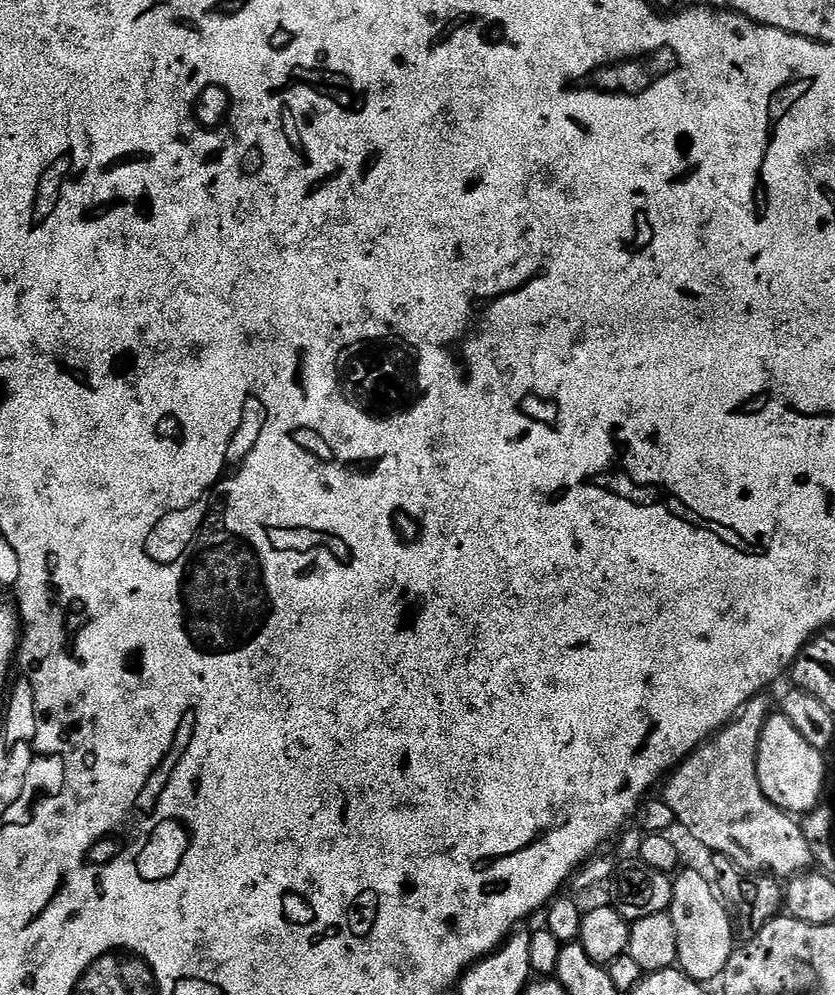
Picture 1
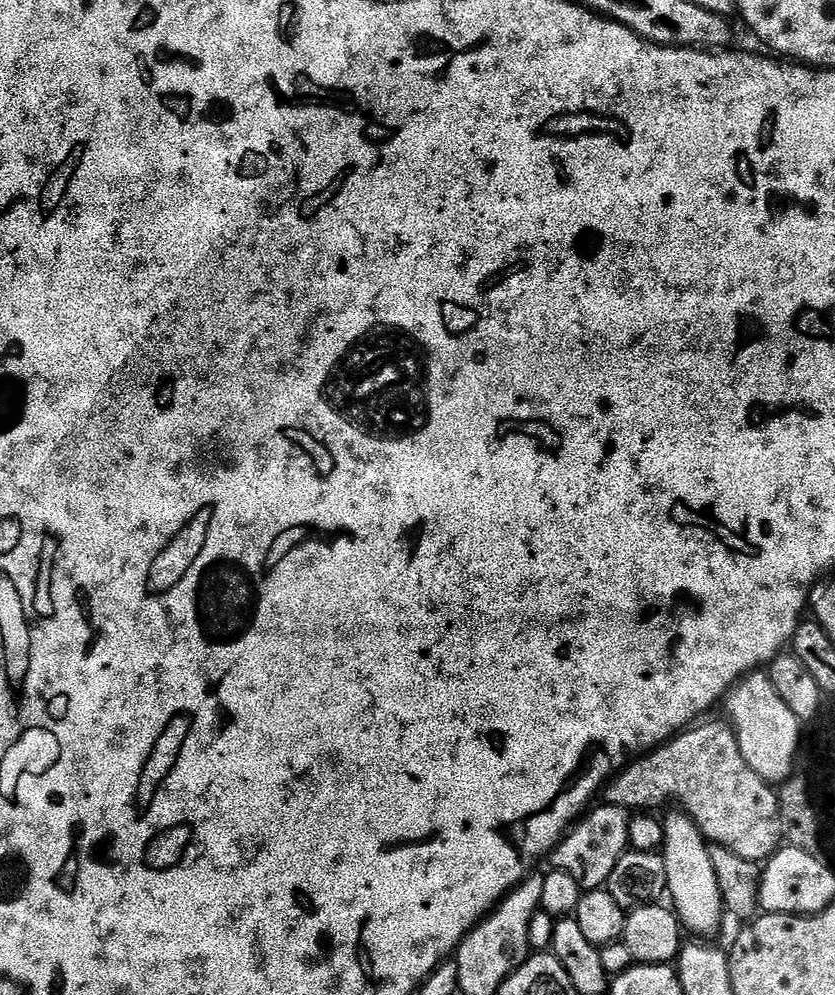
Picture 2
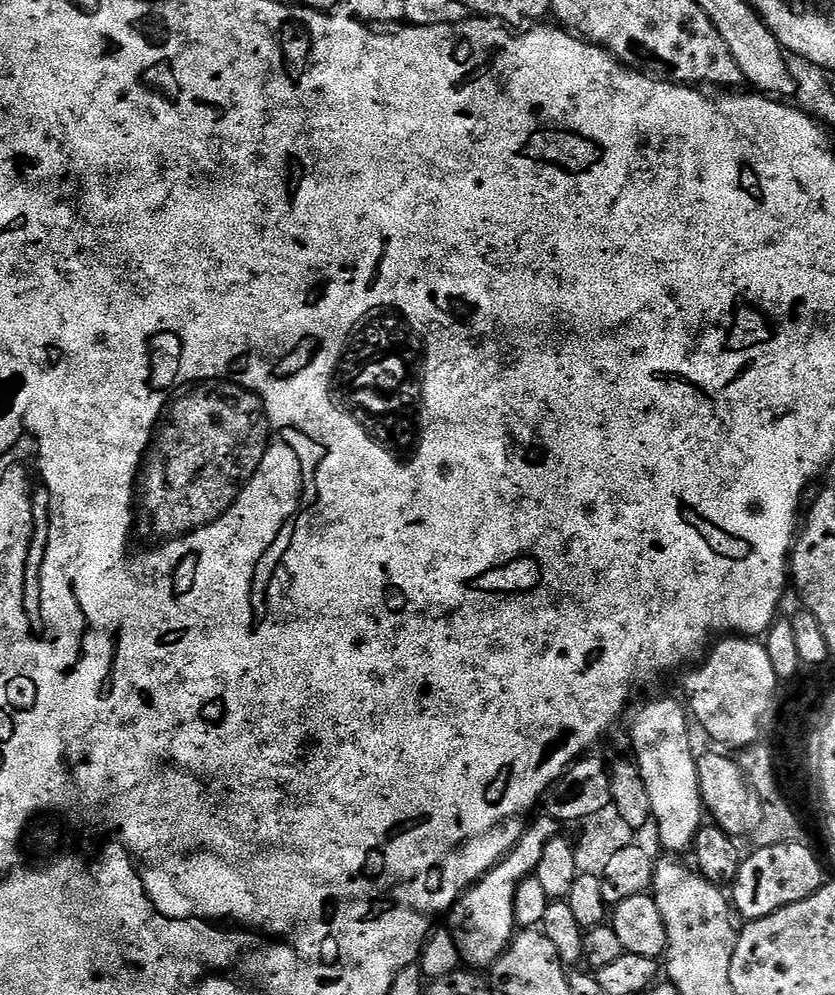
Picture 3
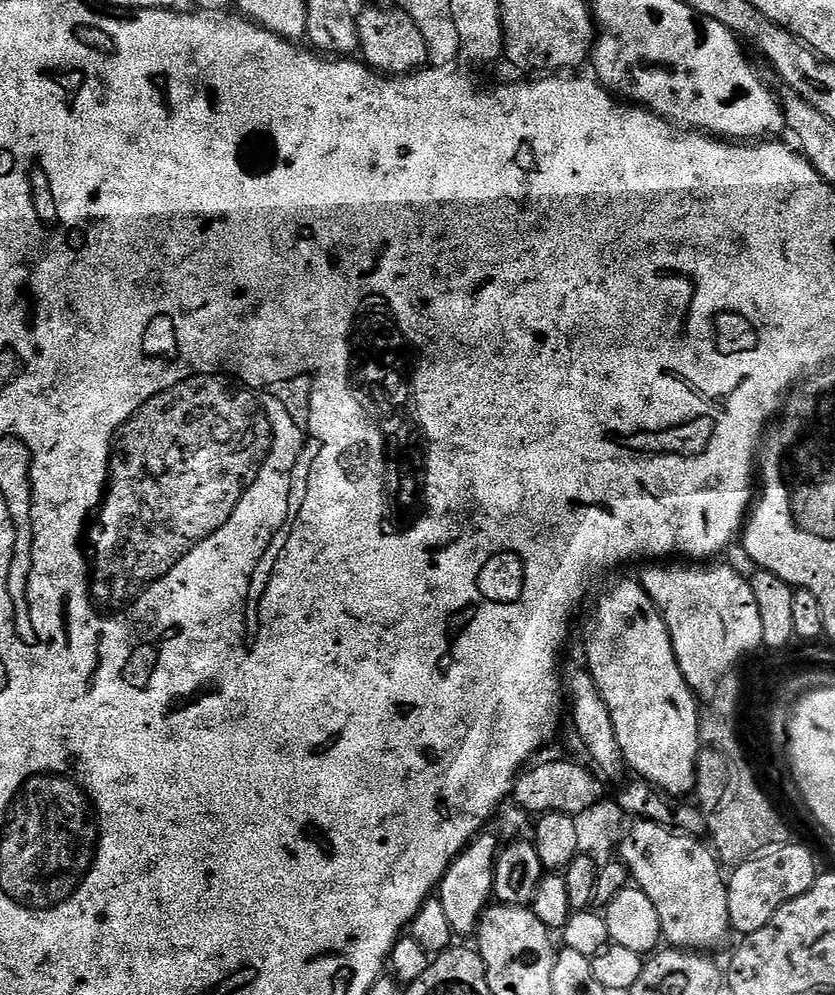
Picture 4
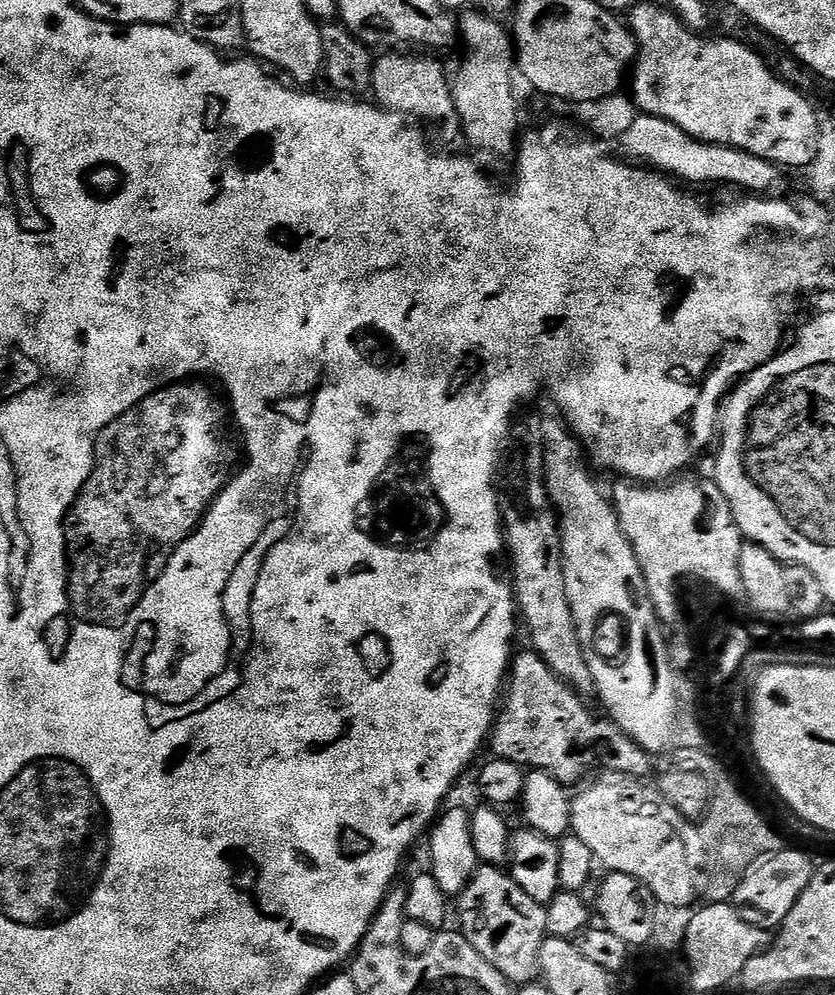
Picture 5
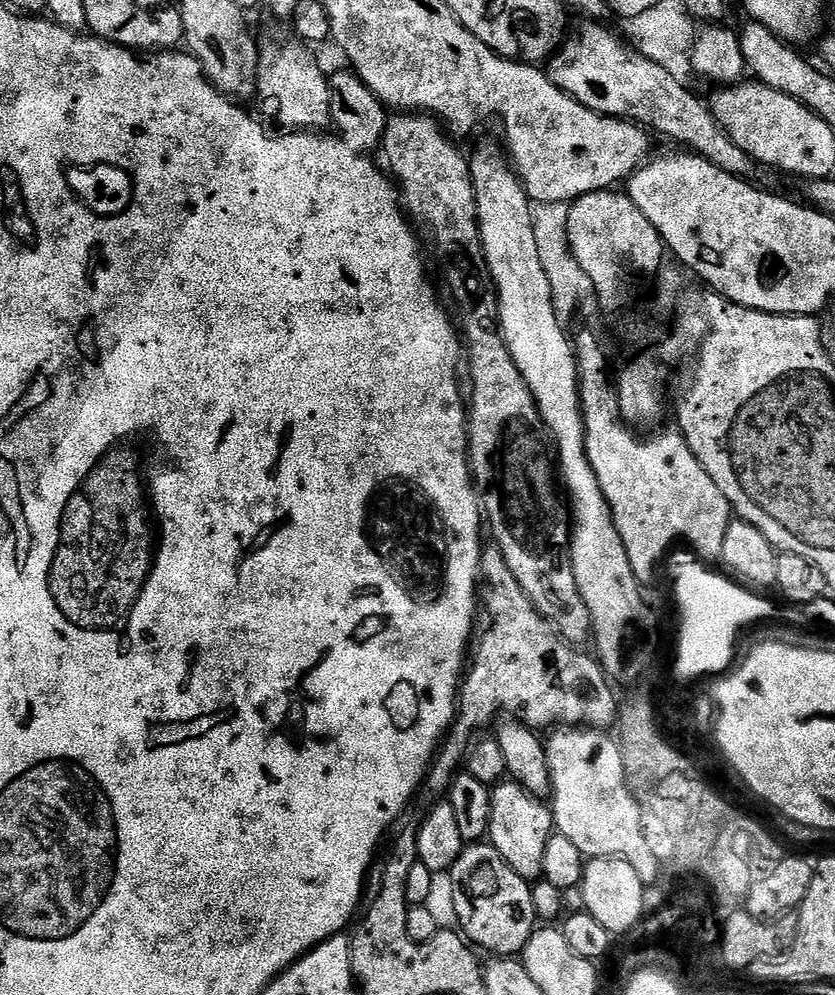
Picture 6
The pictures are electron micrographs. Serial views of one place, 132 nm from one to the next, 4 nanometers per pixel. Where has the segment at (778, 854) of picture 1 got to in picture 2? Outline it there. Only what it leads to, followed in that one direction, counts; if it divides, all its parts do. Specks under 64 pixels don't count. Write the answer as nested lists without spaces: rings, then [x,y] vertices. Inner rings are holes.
[[[721,718],[705,722],[685,729],[667,744],[625,764],[603,789],[603,803],[617,804],[629,810],[656,810],[652,808],[658,808],[665,802],[679,802],[677,805],[687,812],[709,843],[722,846],[750,862],[767,861],[779,851],[784,840],[779,795],[742,757],[735,728],[729,721]]]

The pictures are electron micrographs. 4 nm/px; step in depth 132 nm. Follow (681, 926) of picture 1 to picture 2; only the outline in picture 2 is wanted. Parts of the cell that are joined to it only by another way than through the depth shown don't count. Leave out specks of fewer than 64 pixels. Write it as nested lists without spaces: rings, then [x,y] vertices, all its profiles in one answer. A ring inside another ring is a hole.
[[[675,810],[663,817],[664,847],[662,855],[668,875],[667,895],[681,925],[693,932],[696,938],[712,938],[720,928],[720,919],[726,916],[723,899],[720,896],[718,878],[711,862],[708,840],[700,832],[695,822],[683,810]]]

